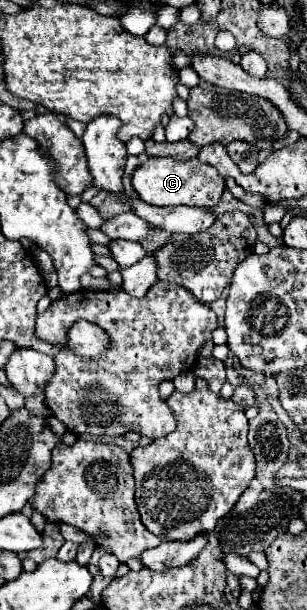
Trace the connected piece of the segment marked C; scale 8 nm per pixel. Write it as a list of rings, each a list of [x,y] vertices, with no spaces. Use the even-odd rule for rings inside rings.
[[[151,157],[133,173],[133,189],[139,199],[157,207],[173,207],[173,205],[189,205],[189,207],[215,207],[225,185],[223,177],[211,167],[203,165],[199,159],[191,159],[179,163],[171,157]]]

